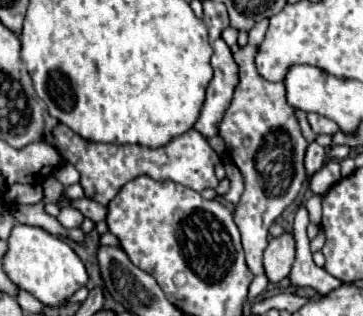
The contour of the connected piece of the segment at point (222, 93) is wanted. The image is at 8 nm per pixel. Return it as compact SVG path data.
M221 38L213 42L211 68L213 68L213 80L209 82L205 104L195 122L195 128L205 138L213 138L219 134L219 122L225 110L229 108L233 100L233 90L239 82L239 70L233 60L233 54Z

